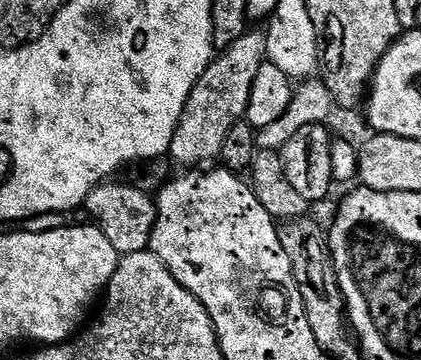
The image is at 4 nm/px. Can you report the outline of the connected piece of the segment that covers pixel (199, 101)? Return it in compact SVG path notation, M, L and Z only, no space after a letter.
M247 31L214 56L182 109L168 152L170 158L174 157L179 164L185 165L181 167L205 167L221 157L231 127L245 117L255 79L259 79L259 71L267 63L268 52L268 36L264 32Z

